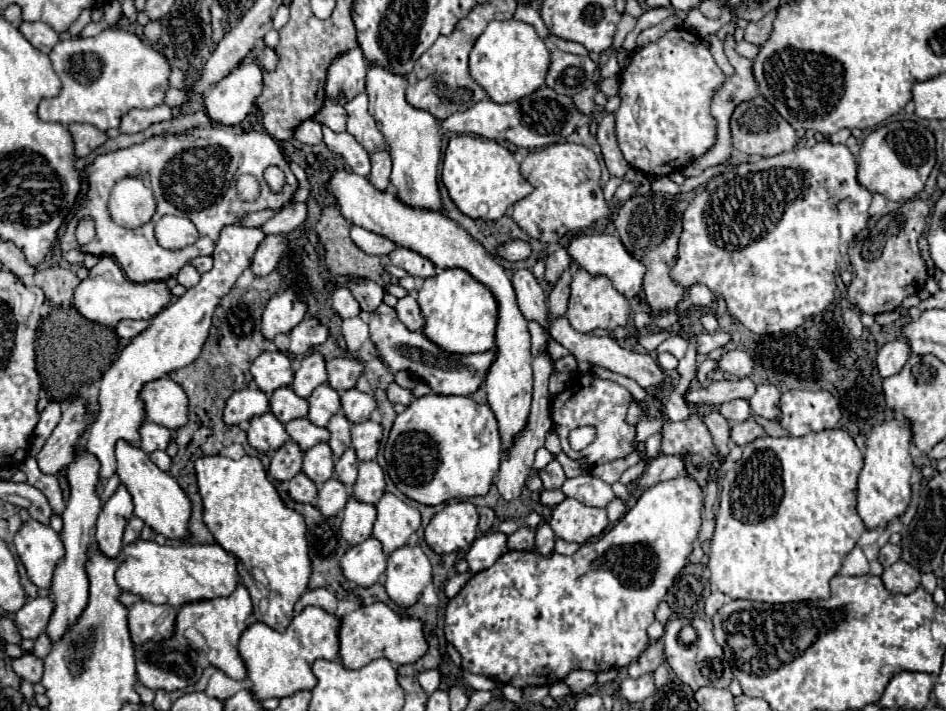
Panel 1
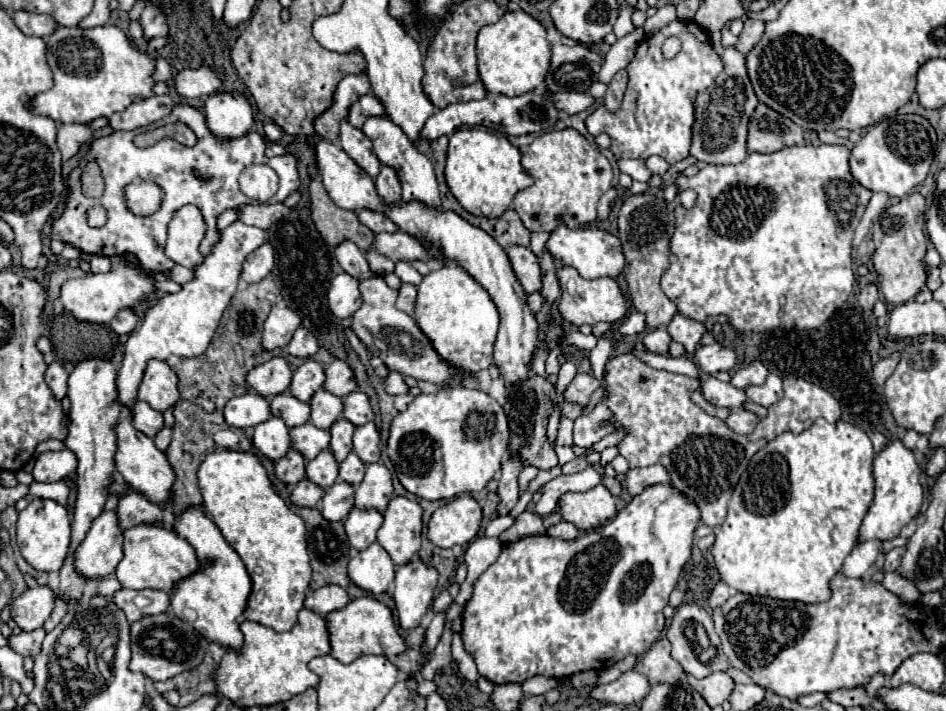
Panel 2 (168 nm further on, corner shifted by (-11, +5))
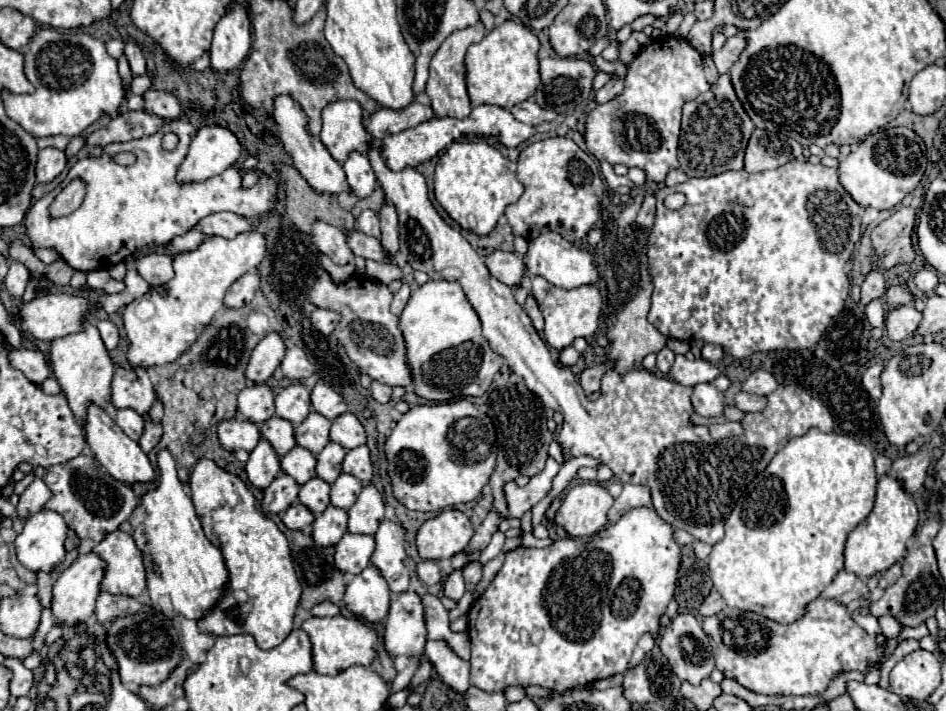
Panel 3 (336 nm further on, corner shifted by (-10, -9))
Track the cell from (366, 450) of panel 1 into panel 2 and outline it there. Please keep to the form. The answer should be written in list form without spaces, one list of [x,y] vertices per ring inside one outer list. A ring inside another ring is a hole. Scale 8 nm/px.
[[[374,422],[358,426],[354,432],[354,452],[362,462],[378,462],[380,458],[380,432]]]

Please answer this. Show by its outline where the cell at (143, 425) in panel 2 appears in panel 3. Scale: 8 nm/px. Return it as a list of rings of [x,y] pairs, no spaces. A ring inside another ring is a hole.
[[[117,410],[115,422],[135,442],[139,440],[139,434],[143,434],[143,416],[135,414],[135,410]]]

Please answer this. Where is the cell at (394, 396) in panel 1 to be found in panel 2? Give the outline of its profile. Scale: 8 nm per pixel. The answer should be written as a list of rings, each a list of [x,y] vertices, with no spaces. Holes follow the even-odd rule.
[[[390,372],[388,374],[388,378],[386,378],[386,392],[388,394],[392,394],[392,396],[396,396],[396,394],[408,394],[408,386],[406,386],[406,382],[404,382],[404,378],[402,378],[402,374],[400,372]]]

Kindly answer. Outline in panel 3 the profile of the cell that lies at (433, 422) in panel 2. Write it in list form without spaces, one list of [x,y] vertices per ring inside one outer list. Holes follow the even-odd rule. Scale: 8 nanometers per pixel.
[[[469,400],[409,408],[385,442],[387,472],[395,498],[409,510],[435,512],[471,502],[495,468],[495,428]]]

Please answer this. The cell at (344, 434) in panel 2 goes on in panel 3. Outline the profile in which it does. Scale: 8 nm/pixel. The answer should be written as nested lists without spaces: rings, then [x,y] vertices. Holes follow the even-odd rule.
[[[329,442],[319,454],[317,454],[317,476],[325,480],[327,484],[335,482],[335,478],[341,474],[341,464],[345,458],[345,450],[341,446],[335,446],[335,442]]]

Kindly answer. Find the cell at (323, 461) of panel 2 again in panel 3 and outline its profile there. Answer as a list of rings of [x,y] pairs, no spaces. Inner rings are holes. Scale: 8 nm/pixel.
[[[311,478],[299,488],[299,502],[319,516],[329,506],[329,484],[319,478]]]

